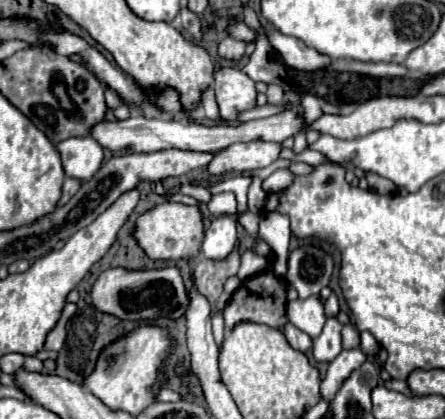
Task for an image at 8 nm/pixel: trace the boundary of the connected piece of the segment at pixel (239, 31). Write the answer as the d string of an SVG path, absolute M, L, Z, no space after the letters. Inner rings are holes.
M244 22L234 24L234 26L228 26L226 30L228 30L228 34L230 34L230 36L234 36L234 38L238 38L238 40L246 40L246 42L250 42L250 40L254 40L254 38L256 38L256 32L254 32L254 30L250 30Z

